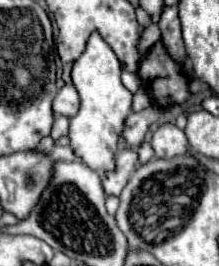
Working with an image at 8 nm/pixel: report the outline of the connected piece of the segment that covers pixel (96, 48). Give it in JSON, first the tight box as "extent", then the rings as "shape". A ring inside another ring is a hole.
{"extent":[70,33,132,171],"shape":[[[92,33],[82,57],[74,63],[72,81],[80,93],[80,111],[70,119],[70,149],[94,171],[114,171],[116,151],[122,139],[122,129],[126,117],[132,113],[132,93],[120,81],[120,61],[106,41]]]}

